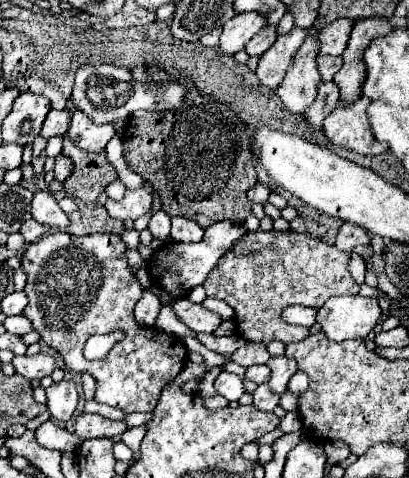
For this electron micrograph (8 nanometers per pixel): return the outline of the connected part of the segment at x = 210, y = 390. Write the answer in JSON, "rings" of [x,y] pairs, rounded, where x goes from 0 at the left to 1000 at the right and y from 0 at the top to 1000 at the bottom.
{"rings":[[[521,768],[521,772],[511,772],[506,776],[506,785],[496,789],[496,797],[487,801],[487,826],[496,826],[496,831],[521,831],[521,826],[531,826],[531,818],[526,818],[526,789],[540,780],[540,768]]]}

